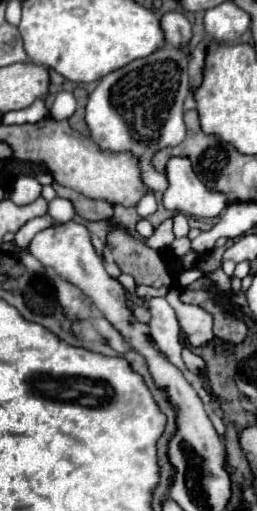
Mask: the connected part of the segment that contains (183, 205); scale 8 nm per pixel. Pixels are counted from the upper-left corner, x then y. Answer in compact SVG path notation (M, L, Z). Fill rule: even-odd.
M171 157L165 165L165 177L169 181L169 187L163 193L163 207L173 213L185 213L195 217L217 217L225 209L225 195L209 191L197 177L197 173L191 167L191 161L187 157Z

